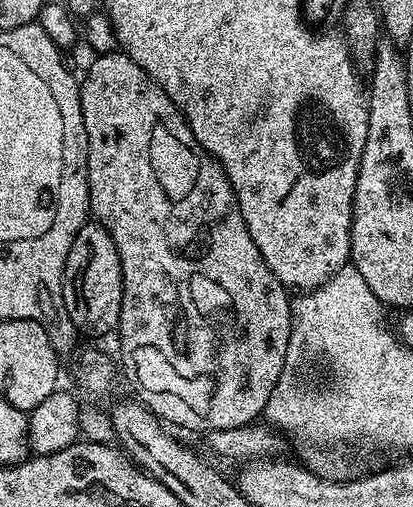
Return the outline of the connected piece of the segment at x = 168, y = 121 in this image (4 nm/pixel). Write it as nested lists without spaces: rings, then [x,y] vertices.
[[[122,51],[104,53],[94,60],[87,69],[87,78],[82,78],[79,98],[87,132],[87,186],[91,196],[91,213],[94,220],[105,231],[109,231],[121,259],[123,294],[117,338],[119,349],[123,352],[122,372],[127,372],[128,379],[135,384],[139,392],[136,393],[138,400],[168,426],[180,425],[183,429],[210,431],[258,422],[263,417],[263,408],[269,403],[269,395],[273,395],[273,387],[277,387],[277,379],[285,365],[291,334],[292,298],[277,275],[269,271],[265,259],[261,259],[261,251],[257,251],[257,243],[253,243],[245,227],[245,219],[225,171],[210,153],[203,150],[201,143],[197,143],[186,119],[169,99],[169,95],[165,95],[163,88]]]

